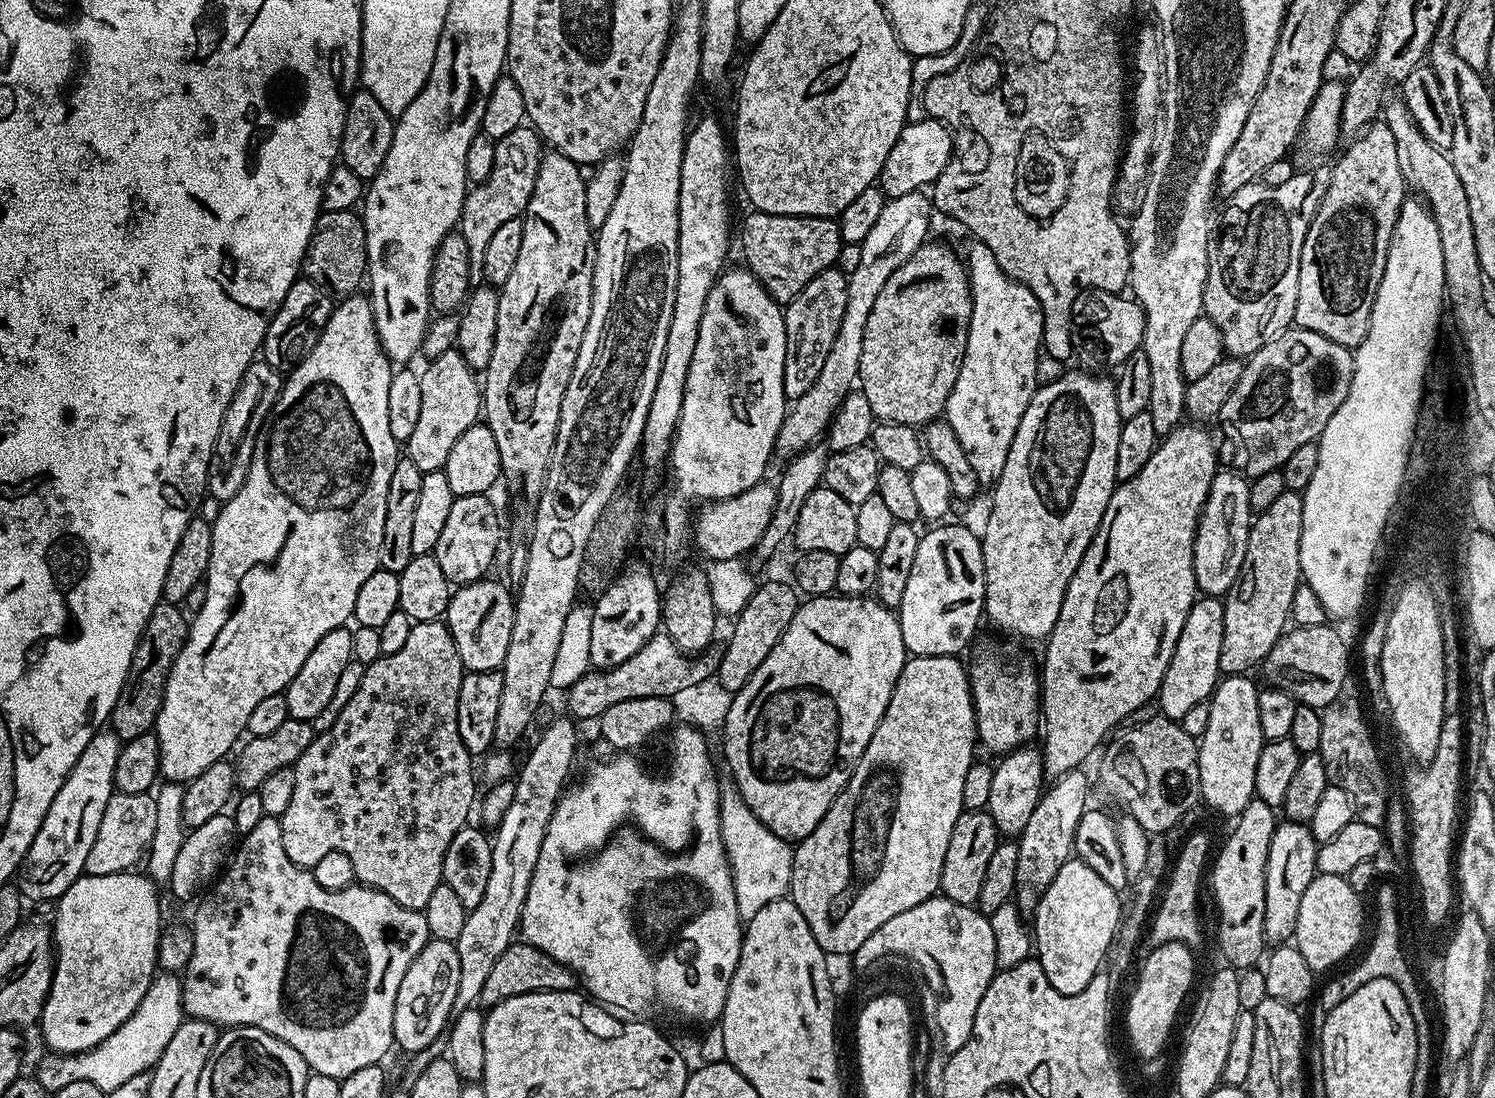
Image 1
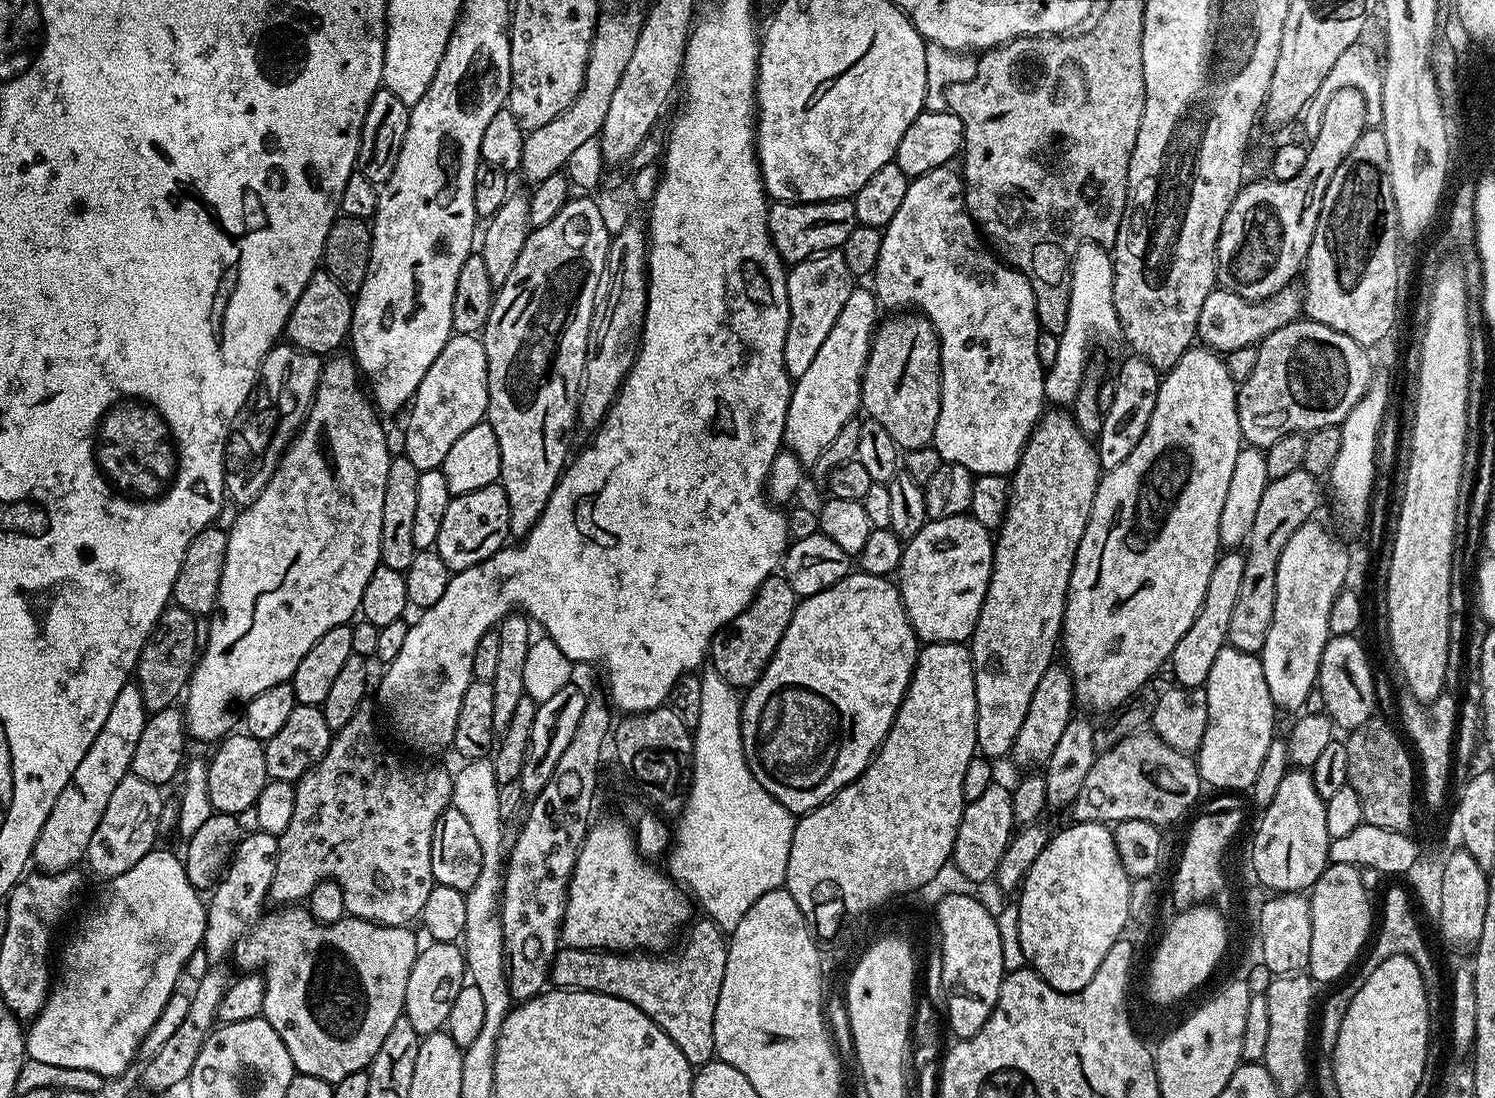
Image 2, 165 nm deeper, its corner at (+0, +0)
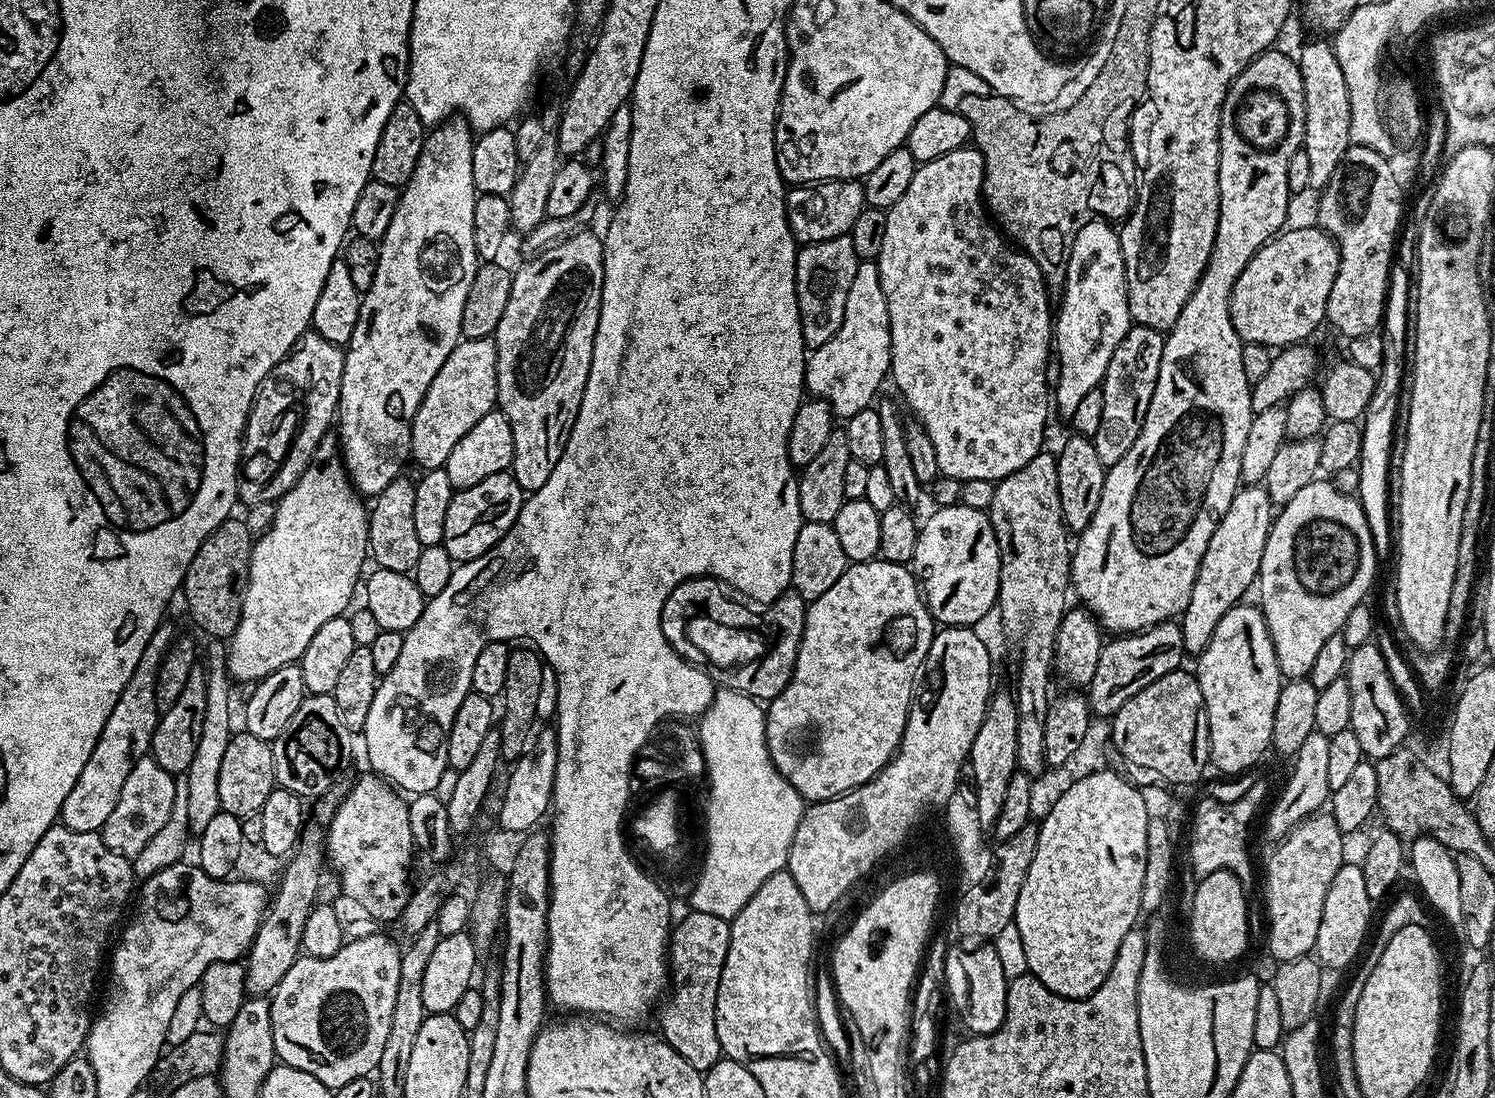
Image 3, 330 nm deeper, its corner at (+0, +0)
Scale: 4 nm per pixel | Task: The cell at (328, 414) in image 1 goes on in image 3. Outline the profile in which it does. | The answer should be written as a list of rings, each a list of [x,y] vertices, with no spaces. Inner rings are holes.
[[[332,434],[324,436],[318,450],[312,455],[308,469],[300,475],[294,487],[276,501],[276,513],[273,514],[268,529],[261,536],[259,533],[252,545],[242,614],[236,632],[227,645],[228,674],[233,681],[259,682],[274,670],[297,663],[306,646],[310,646],[310,638],[318,634],[318,629],[330,622],[330,618],[338,618],[349,611],[348,603],[355,592],[357,595],[358,585],[365,571],[364,559],[367,561],[370,556],[369,509],[366,506],[364,508],[363,502],[365,503],[361,493],[357,492],[352,477],[344,466],[337,437]]]

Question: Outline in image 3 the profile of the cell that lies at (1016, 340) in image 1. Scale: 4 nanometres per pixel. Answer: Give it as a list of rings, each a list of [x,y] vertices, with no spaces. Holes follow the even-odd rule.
[[[965,146],[958,150],[950,150],[950,154],[942,154],[942,158],[934,158],[930,162],[920,164],[916,169],[914,178],[910,178],[910,187],[907,188],[906,194],[902,194],[902,198],[898,198],[898,202],[894,202],[892,208],[887,209],[888,217],[886,218],[886,234],[882,241],[882,254],[880,259],[876,261],[880,277],[882,278],[882,294],[886,294],[886,306],[890,314],[890,338],[892,339],[892,370],[891,379],[896,379],[896,384],[900,387],[900,392],[904,395],[904,400],[908,403],[908,408],[913,412],[915,419],[924,427],[924,433],[930,438],[930,442],[934,442],[934,454],[938,454],[938,466],[941,473],[961,482],[965,480],[973,480],[974,478],[982,478],[983,480],[991,480],[999,482],[1004,480],[1010,474],[1014,474],[1014,470],[1022,470],[1022,466],[1026,466],[1026,462],[1030,462],[1030,458],[1034,458],[1045,447],[1044,444],[1044,427],[1048,424],[1048,404],[1050,408],[1050,376],[1048,380],[1048,356],[1050,360],[1050,349],[1054,344],[1054,312],[1048,309],[1048,295],[1050,289],[1044,283],[1042,278],[1042,270],[1038,270],[1038,262],[1034,262],[1034,258],[1030,258],[1019,247],[1013,246],[1002,235],[1001,229],[986,215],[986,205],[984,202],[984,159],[982,154],[974,146]]]

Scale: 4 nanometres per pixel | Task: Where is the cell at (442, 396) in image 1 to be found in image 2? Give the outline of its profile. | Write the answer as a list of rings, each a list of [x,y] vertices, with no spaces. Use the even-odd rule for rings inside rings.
[[[453,334],[446,342],[446,346],[442,346],[442,354],[438,354],[438,358],[430,362],[430,370],[426,370],[415,396],[410,401],[410,407],[407,409],[408,421],[404,424],[402,455],[408,458],[420,473],[440,468],[446,454],[450,454],[450,446],[454,446],[454,442],[458,442],[458,438],[462,438],[462,434],[466,434],[470,426],[481,423],[485,419],[487,410],[488,363],[484,341],[479,335]]]

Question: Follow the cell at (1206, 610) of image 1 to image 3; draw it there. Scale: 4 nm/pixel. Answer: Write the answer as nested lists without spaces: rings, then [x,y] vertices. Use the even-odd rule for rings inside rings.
[[[1244,486],[1237,491],[1230,510],[1226,510],[1226,514],[1216,524],[1214,538],[1210,538],[1206,554],[1202,554],[1194,590],[1190,590],[1190,602],[1179,621],[1185,653],[1199,654],[1206,650],[1218,622],[1222,622],[1228,611],[1247,597],[1244,595],[1248,587],[1257,583],[1273,519],[1274,505],[1265,488]]]

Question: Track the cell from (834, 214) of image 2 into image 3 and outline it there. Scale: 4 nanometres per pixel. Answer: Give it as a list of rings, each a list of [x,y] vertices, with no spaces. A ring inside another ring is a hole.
[[[817,180],[815,184],[789,187],[786,192],[788,225],[800,246],[846,236],[865,206],[864,186],[860,180]]]

